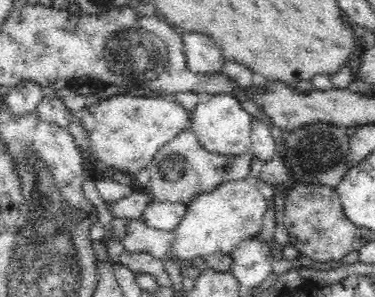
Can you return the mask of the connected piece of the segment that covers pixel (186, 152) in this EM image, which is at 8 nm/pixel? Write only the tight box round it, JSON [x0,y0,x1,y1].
[148,125,260,204]

